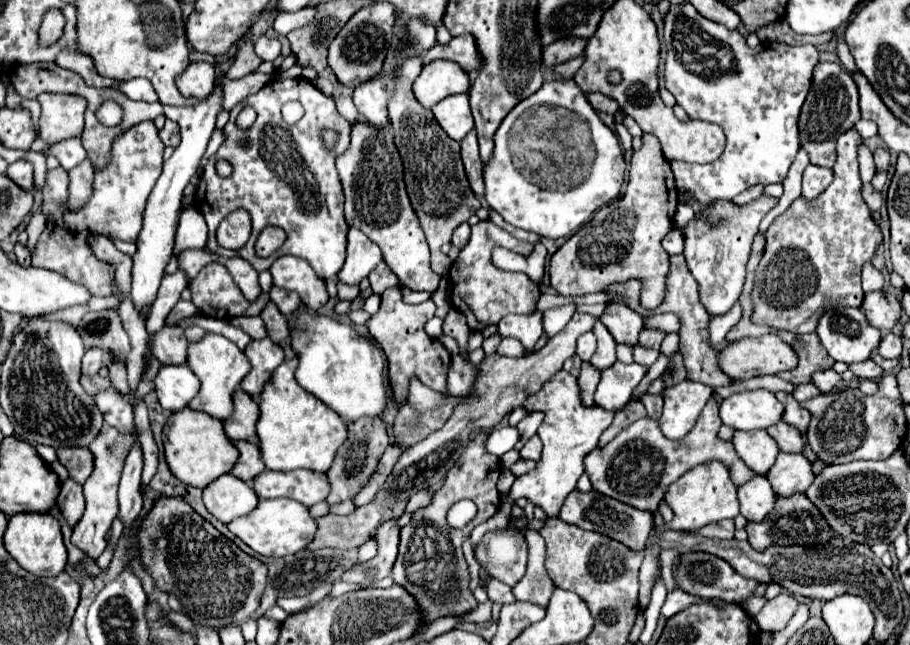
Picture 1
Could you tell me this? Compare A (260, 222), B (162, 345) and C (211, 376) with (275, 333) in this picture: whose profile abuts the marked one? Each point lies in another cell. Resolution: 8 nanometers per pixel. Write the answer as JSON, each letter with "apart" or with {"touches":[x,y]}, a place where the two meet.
{"A":"apart","B":"apart","C":"apart"}

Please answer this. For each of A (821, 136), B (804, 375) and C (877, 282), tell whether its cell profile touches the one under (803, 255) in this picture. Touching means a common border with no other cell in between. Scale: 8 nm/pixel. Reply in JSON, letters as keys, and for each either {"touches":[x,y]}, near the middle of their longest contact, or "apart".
{"A":{"touches":[837,140]},"B":{"touches":[806,333]},"C":{"touches":[860,277]}}

